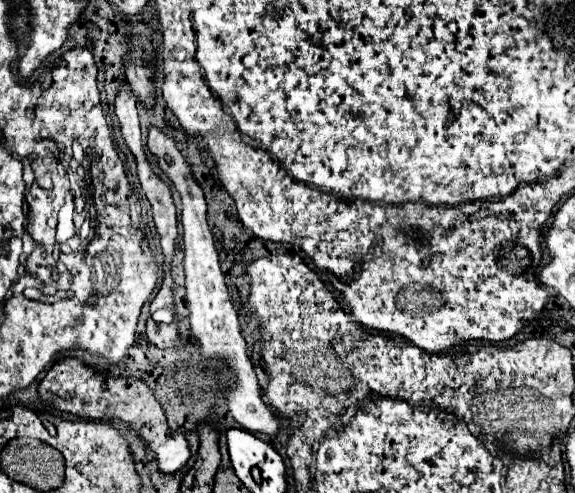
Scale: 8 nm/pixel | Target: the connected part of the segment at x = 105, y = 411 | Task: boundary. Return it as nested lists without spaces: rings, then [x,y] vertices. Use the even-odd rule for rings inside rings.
[[[66,358],[66,360],[54,364],[48,370],[48,374],[42,378],[42,382],[38,386],[40,400],[50,400],[48,393],[60,397],[64,396],[65,393],[71,395],[69,400],[53,399],[53,407],[60,411],[88,420],[120,418],[122,422],[130,424],[132,428],[138,428],[140,438],[146,440],[146,446],[154,452],[154,458],[156,458],[156,464],[158,464],[158,472],[164,474],[164,476],[172,476],[174,472],[178,472],[186,464],[186,460],[190,458],[190,450],[188,450],[186,438],[182,434],[170,434],[168,424],[166,424],[166,416],[162,412],[162,406],[152,396],[150,388],[140,380],[108,378],[104,382],[104,378],[100,378],[92,368],[86,368],[80,360]]]

